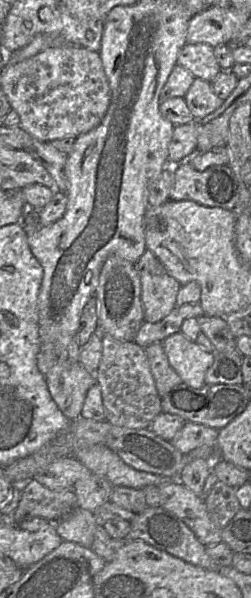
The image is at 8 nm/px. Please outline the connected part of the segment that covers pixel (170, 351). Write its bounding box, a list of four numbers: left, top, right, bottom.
[161,332,214,388]

